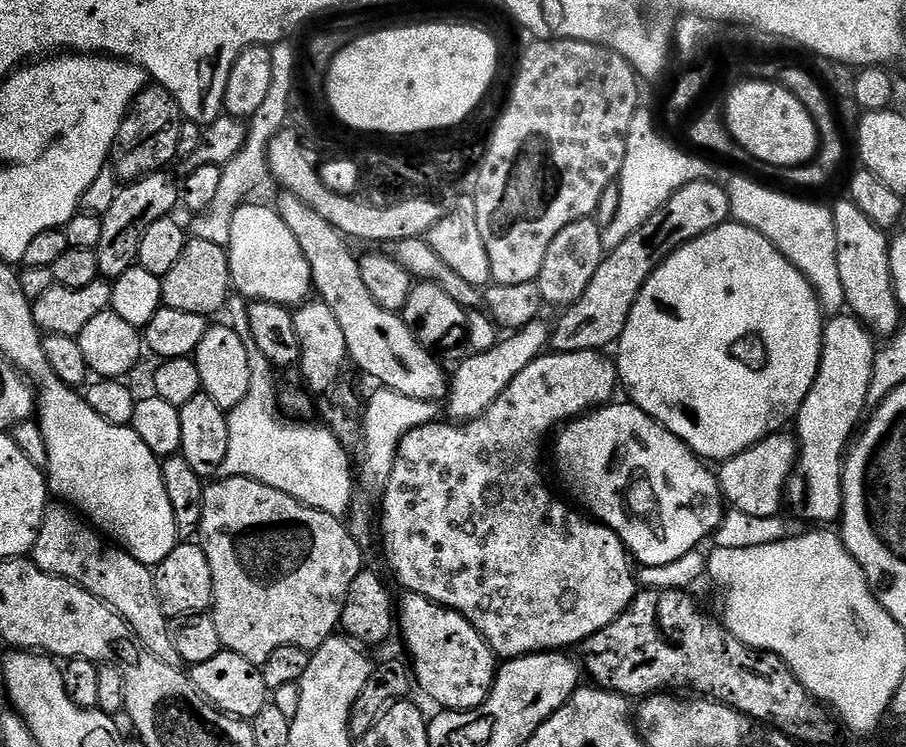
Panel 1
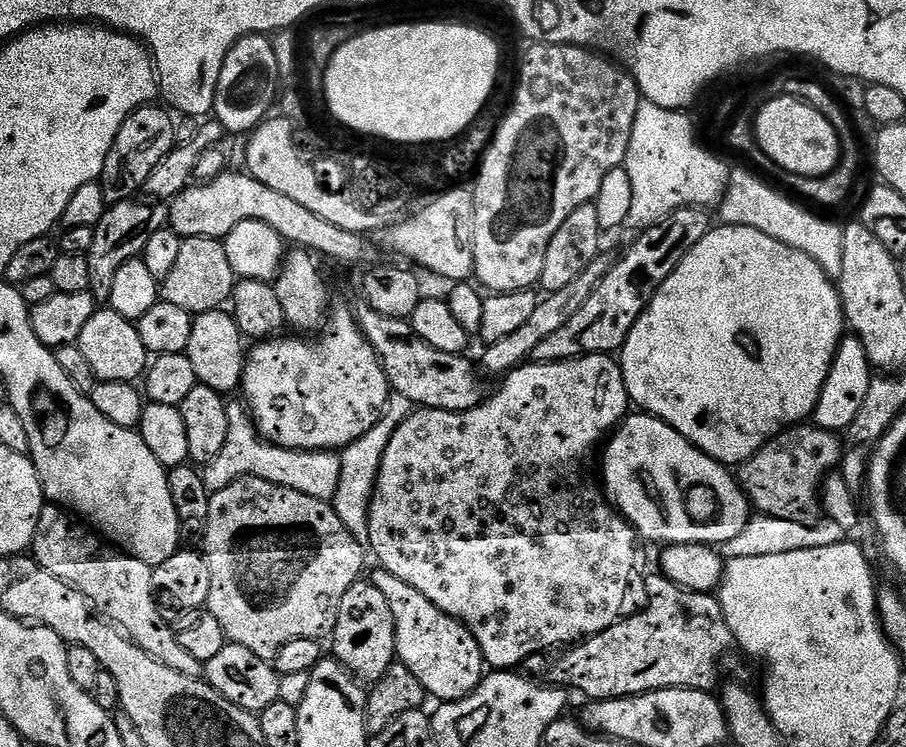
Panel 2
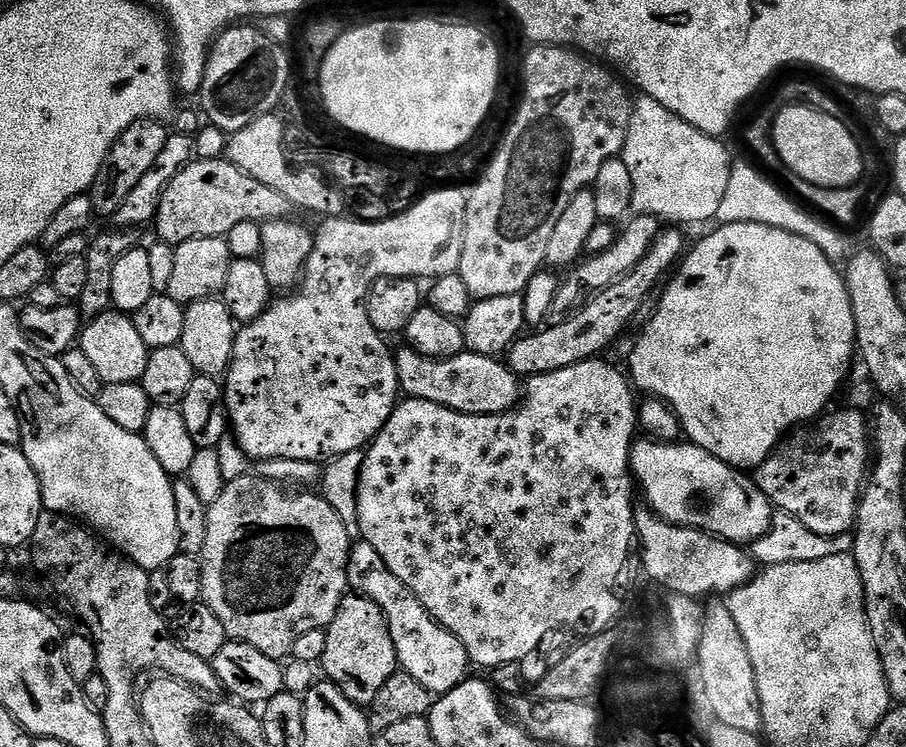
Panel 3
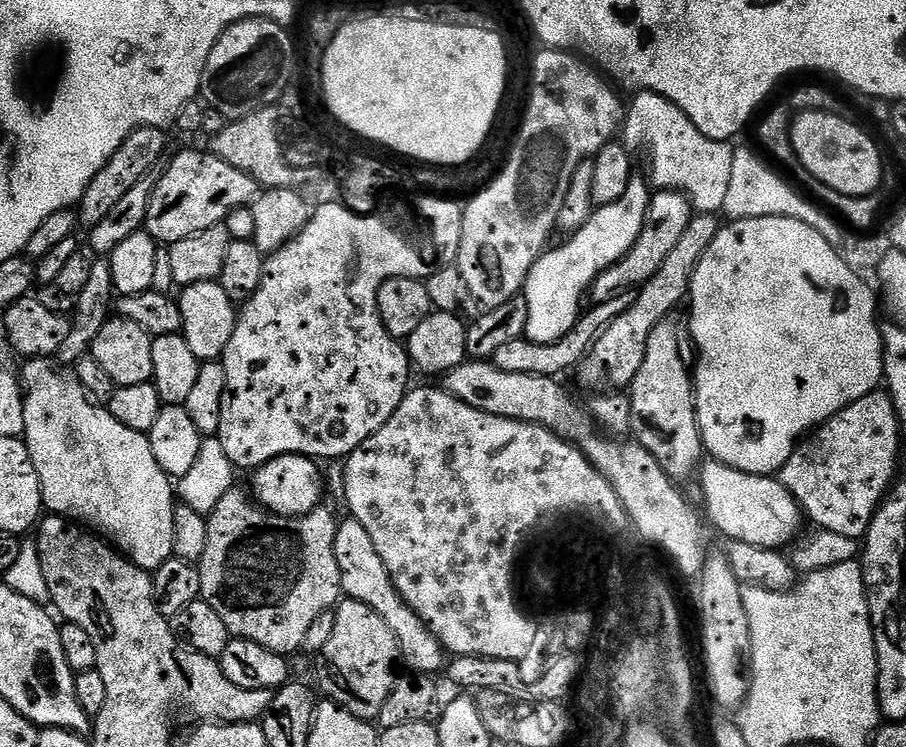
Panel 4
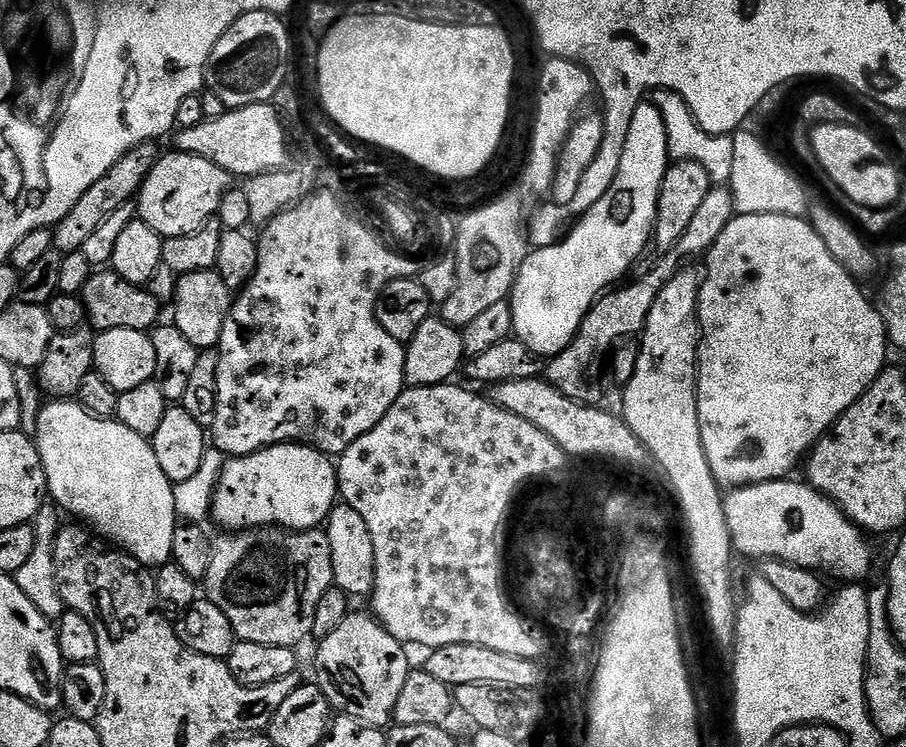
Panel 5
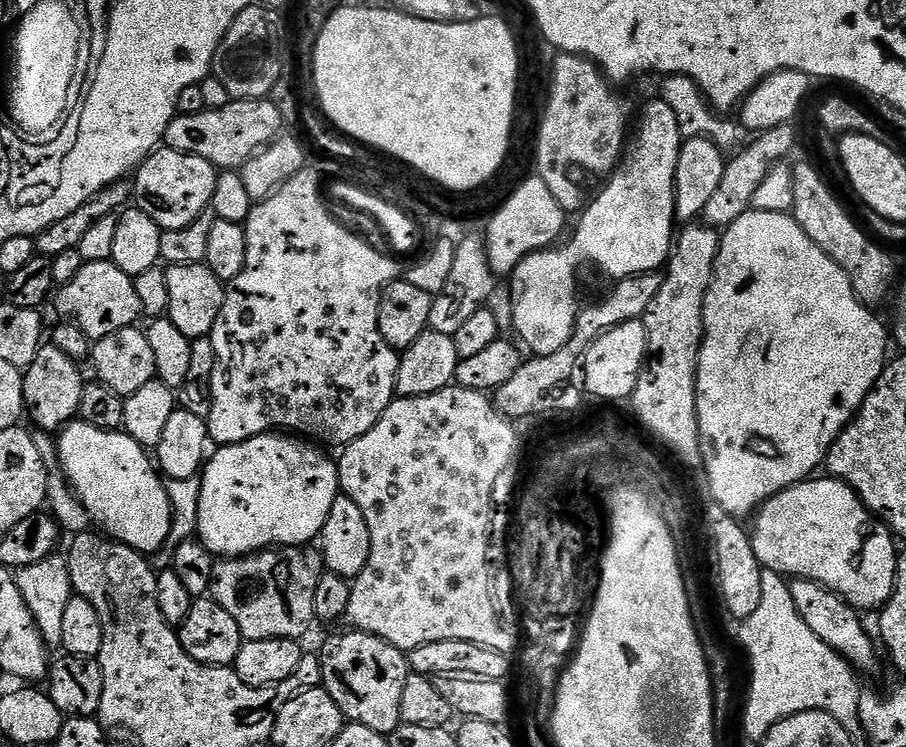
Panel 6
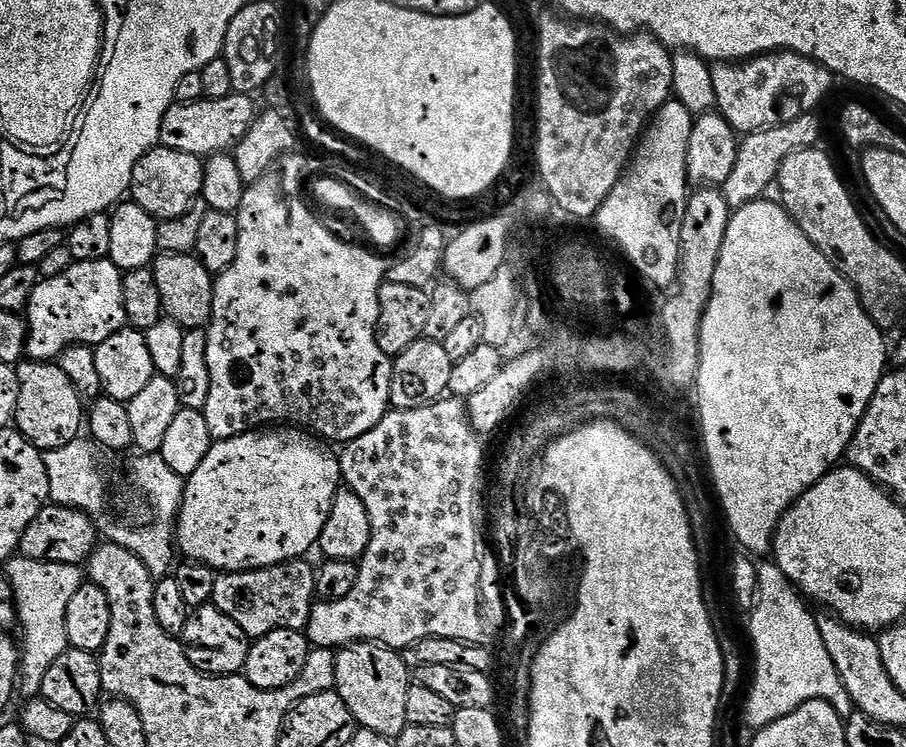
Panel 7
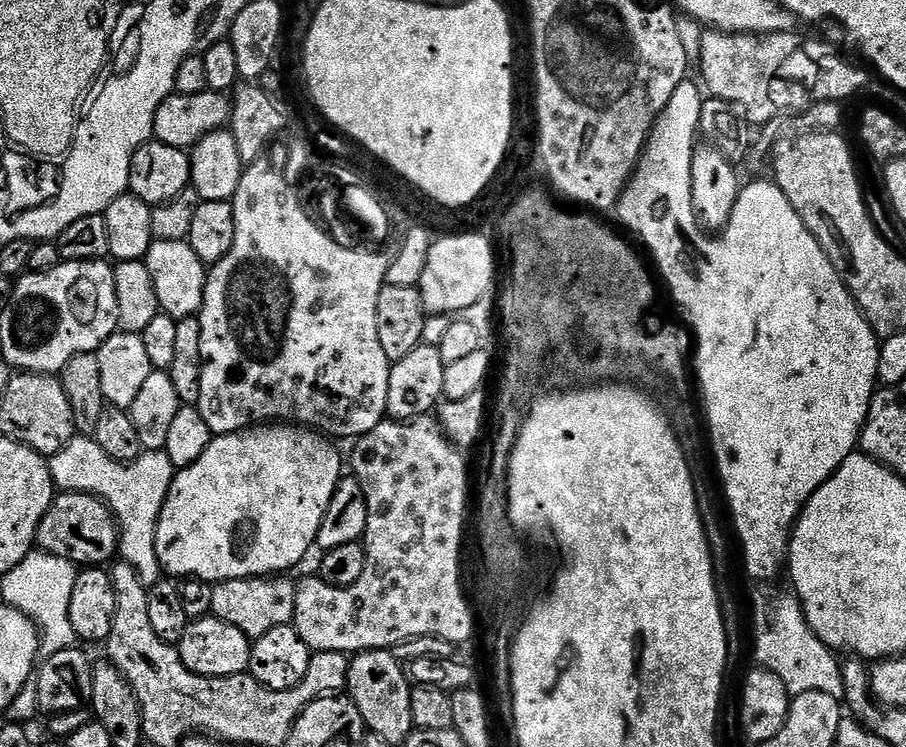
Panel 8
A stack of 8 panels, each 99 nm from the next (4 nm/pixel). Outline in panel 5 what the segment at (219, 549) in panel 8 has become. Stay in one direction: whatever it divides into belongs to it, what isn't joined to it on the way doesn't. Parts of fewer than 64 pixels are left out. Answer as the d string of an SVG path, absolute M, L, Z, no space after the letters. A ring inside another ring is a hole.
M289 442L275 444L254 454L225 459L224 469L218 478L218 486L212 499L211 519L228 534L243 534L249 528L283 528L289 533L308 532L320 528L327 521L332 508L338 502L336 464L331 455L311 448L309 444Z

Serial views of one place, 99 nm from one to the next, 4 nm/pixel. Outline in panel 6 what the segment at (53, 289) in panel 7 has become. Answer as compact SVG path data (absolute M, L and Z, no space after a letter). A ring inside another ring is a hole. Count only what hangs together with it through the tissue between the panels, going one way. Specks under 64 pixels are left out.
M111 260L85 263L82 270L78 270L78 278L55 293L54 304L55 300L57 310L64 315L61 317L80 327L92 342L114 334L114 330L133 327L142 316L135 279L118 270Z

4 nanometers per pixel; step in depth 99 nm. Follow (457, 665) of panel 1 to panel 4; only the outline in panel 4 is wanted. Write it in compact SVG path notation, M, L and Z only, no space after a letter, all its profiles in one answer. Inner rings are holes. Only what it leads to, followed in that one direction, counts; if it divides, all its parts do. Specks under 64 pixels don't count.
M351 518L341 519L336 526L336 537L334 538L334 558L338 558L338 570L340 571L340 591L347 599L357 600L390 626L394 634L402 660L409 664L411 671L416 674L436 674L446 664L446 653L444 647L438 642L438 638L418 618L416 612L411 612L404 599L398 594L398 590L392 581L392 575L388 573L388 567L382 562L378 550L374 547L374 541L370 534L366 534L362 522Z

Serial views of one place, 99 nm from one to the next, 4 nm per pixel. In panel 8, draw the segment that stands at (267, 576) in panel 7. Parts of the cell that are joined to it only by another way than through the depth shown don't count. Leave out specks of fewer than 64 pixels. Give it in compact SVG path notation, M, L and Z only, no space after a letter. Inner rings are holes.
M273 574L238 578L237 580L221 580L212 589L211 615L218 617L222 622L230 622L230 626L238 626L238 630L242 630L242 634L246 634L250 638L266 634L283 624L291 624L294 618L297 581L295 579L287 580L288 578L284 574Z

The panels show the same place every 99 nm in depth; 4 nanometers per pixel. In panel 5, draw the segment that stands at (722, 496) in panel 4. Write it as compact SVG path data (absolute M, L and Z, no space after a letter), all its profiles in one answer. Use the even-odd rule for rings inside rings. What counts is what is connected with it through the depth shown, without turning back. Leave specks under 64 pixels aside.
M793 478L767 480L764 484L745 484L742 488L731 489L731 491L724 496L724 513L726 514L728 529L732 535L733 549L735 549L739 555L741 552L742 555L749 556L750 559L756 560L755 562L781 560L787 564L793 564L799 568L805 568L807 572L823 574L825 577L833 576L834 579L840 580L839 582L864 582L864 579L868 576L868 571L872 568L872 552L868 549L867 542L864 541L864 539L866 539L865 533L848 519L848 516L845 515L833 500L829 500L827 496L823 496L822 493L816 491L811 484L807 482L801 482L801 484L799 484L798 481L792 479Z

